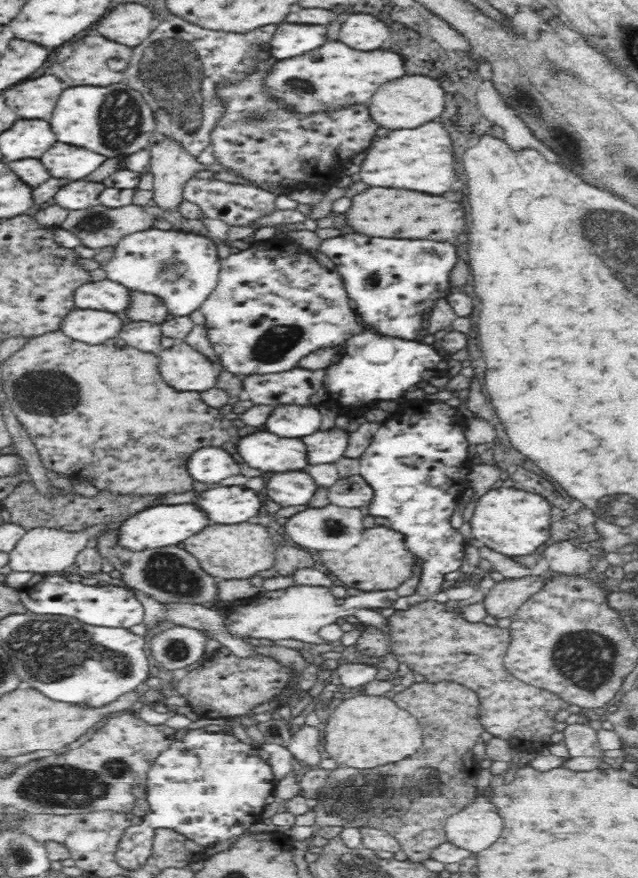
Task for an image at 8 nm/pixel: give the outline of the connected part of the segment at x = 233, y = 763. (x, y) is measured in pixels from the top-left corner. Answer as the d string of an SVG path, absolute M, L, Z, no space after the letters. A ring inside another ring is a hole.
M202 728L182 732L170 746L161 752L146 774L146 800L154 812L154 828L168 828L190 840L208 847L227 839L245 834L259 820L265 799L277 783L271 766L258 755L258 749L242 743L234 736L208 732Z

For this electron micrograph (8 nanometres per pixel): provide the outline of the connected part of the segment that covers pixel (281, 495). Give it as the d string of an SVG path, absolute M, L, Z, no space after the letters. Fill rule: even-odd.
M288 472L274 474L266 484L270 500L282 506L306 504L317 490L314 480L306 472Z

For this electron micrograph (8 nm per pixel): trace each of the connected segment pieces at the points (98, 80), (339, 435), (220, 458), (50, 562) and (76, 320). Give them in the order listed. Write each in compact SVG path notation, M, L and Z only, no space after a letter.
M84 36L72 44L66 44L58 50L56 58L50 60L52 64L46 68L44 74L54 74L68 86L100 86L107 87L124 80L124 72L114 72L108 62L122 60L124 64L132 58L132 48L116 44L104 36Z
M342 428L320 430L306 436L304 442L308 446L310 464L332 464L344 456L344 450L348 448L348 432Z
M200 448L196 450L192 460L187 464L188 472L194 476L198 482L206 484L218 484L224 478L240 474L240 464L234 460L232 449L223 450L221 448Z
M104 524L88 527L83 531L67 532L60 528L31 528L18 540L14 549L9 553L9 566L16 572L32 572L35 574L58 574L66 568L74 568L76 553L86 548L90 536L104 529Z
M76 308L64 318L61 330L72 340L98 346L116 338L123 326L115 312Z

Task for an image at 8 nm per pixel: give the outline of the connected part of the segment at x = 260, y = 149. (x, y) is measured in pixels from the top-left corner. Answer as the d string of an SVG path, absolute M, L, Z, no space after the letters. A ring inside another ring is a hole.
M276 58L261 59L252 68L252 72L236 81L218 81L213 92L221 102L223 113L209 132L211 139L209 149L216 156L218 164L230 174L248 178L254 186L282 186L282 194L293 190L310 188L316 184L328 186L338 182L344 176L344 166L350 160L356 160L356 154L368 152L378 124L372 120L368 106L350 104L338 110L321 110L320 112L302 113L292 111L288 103L274 99L268 93L266 78L280 60ZM332 122L332 124L330 124ZM302 138L308 138L302 142ZM302 170L310 170L310 182L300 180ZM296 174L296 176L294 176Z

